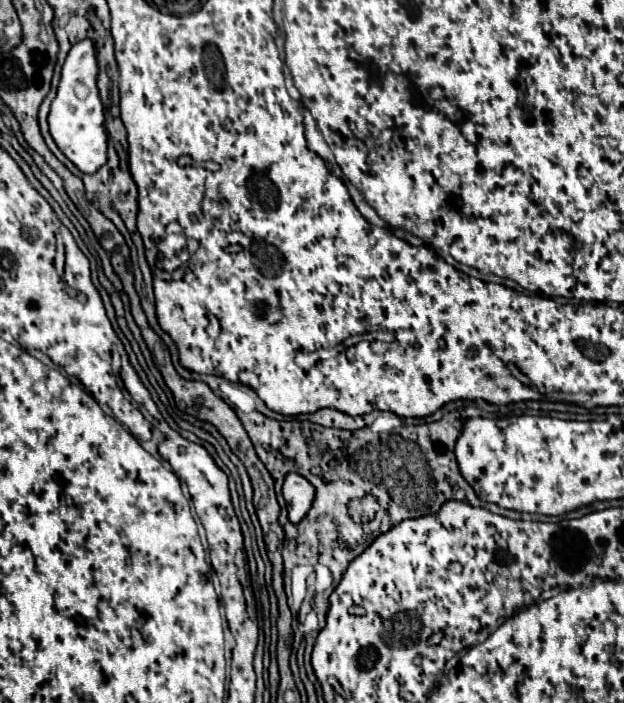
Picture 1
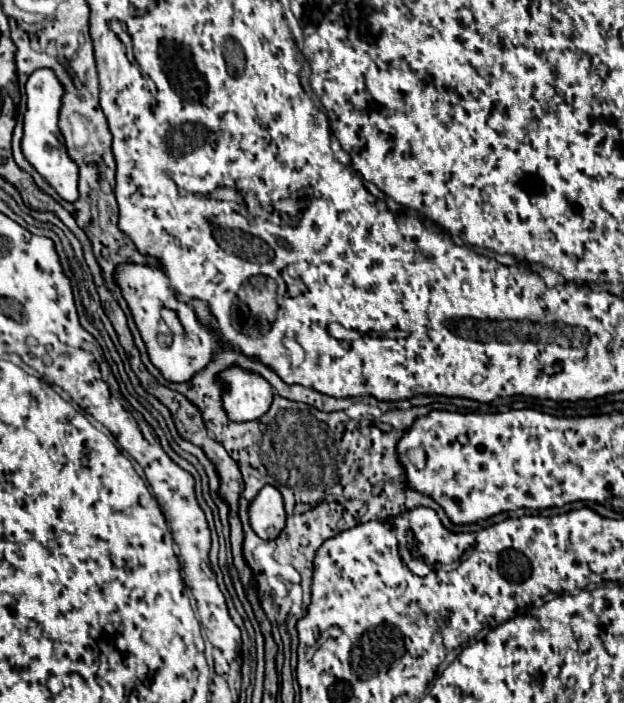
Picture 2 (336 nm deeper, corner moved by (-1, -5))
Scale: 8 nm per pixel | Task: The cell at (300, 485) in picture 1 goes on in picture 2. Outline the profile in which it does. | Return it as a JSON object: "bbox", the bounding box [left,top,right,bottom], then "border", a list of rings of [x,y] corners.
{"bbox":[249,485,285,539],"border":[[[265,485],[249,507],[249,521],[261,539],[277,539],[285,529],[285,505],[277,487]]]}

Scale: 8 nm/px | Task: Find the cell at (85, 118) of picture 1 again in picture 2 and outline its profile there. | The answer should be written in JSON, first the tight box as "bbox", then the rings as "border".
{"bbox":[23,69,77,203],"border":[[[37,69],[27,85],[27,113],[25,113],[25,121],[23,121],[23,155],[27,157],[27,161],[57,189],[57,193],[73,203],[77,201],[77,163],[69,157],[67,149],[65,149],[65,141],[61,141],[61,129],[57,129],[59,125],[59,111],[63,105],[63,95],[65,89],[61,85],[61,81],[57,79],[57,75],[53,73],[53,69]]]}

